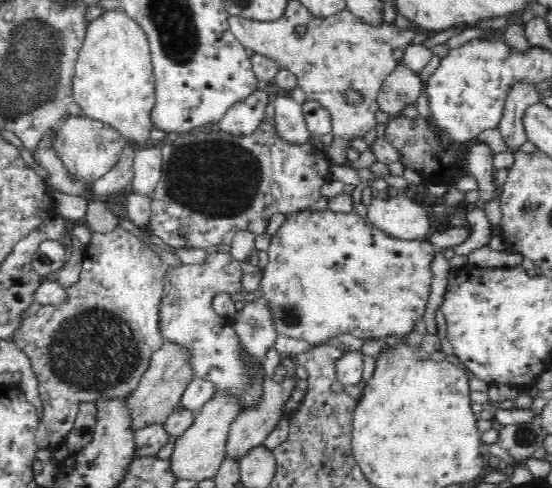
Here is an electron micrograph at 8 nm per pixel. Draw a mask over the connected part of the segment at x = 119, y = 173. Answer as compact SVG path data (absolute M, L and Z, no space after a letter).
M131 142L124 145L121 157L113 167L91 183L91 189L98 195L121 194L131 186L132 165L135 145Z

